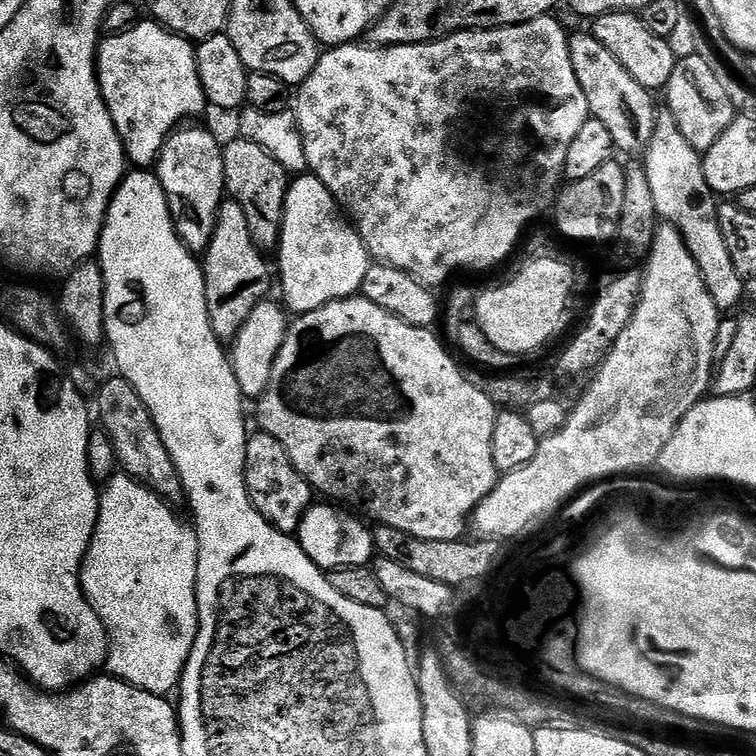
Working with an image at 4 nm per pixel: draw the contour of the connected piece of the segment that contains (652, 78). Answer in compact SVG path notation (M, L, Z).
M611 12L605 16L597 16L591 21L590 31L592 35L622 62L622 67L642 86L646 86L649 92L656 94L667 89L670 82L670 74L674 74L674 66L678 59L678 52L671 48L668 40L658 38L651 30L646 30L643 19L634 12Z

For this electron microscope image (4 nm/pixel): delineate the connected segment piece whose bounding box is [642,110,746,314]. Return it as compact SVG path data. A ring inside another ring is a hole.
M667 110L657 111L654 138L650 138L650 146L642 154L642 163L654 197L654 210L658 210L663 223L674 225L683 236L686 250L690 250L690 258L698 262L702 282L706 282L706 290L710 290L710 298L714 298L714 306L722 314L731 313L728 312L731 308L739 309L746 282L742 274L738 274L726 247L720 225L721 205L716 193L710 190L710 182L706 182L702 154L686 142L682 130L678 130L678 122L674 122Z

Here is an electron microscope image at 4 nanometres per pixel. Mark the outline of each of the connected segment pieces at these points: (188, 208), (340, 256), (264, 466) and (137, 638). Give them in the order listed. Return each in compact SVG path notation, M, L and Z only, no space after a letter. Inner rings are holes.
M181 126L176 129L175 132L172 133L171 136L168 137L167 140L164 141L164 145L162 146L162 150L160 151L160 158L156 161L154 165L154 171L156 177L160 179L160 185L162 186L162 190L166 194L166 198L168 199L168 205L170 206L170 214L172 215L172 221L174 222L174 226L176 227L176 233L178 234L178 238L192 251L193 254L200 254L207 249L209 240L212 239L212 228L216 224L216 214L220 211L220 206L222 201L226 196L226 189L224 187L224 149L222 147L221 141L216 141L216 136L212 132L207 132L204 128L188 128L192 126Z
M311 174L297 175L288 185L276 254L280 263L278 288L280 284L284 295L282 304L292 314L313 312L335 300L357 295L370 267L362 238L346 219L330 190Z
M259 430L249 435L244 477L254 510L258 510L258 514L262 514L262 518L266 518L266 522L279 532L299 533L300 520L314 503L314 490L306 478L298 474L294 462L290 462L290 456L276 438Z
M113 474L108 477L106 483L103 485L100 492L100 513L98 514L98 522L96 523L96 529L92 535L92 541L88 547L88 553L84 556L84 564L80 567L80 584L84 588L84 597L88 599L88 604L98 614L98 618L102 618L104 628L108 631L108 659L106 661L106 668L111 675L116 676L119 680L126 681L130 686L138 686L142 690L146 690L150 694L158 694L159 696L168 696L169 694L177 691L180 683L180 678L184 674L184 667L186 662L190 658L192 653L192 647L196 641L196 635L198 634L198 626L200 625L200 615L198 614L198 602L196 601L196 579L198 578L198 542L196 541L195 531L191 527L188 528L182 521L176 517L177 509L173 505L169 504L167 500L163 500L161 496L156 492L152 492L144 484L140 484L133 476L126 476L123 474Z

